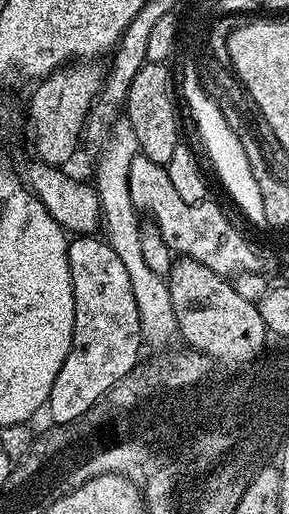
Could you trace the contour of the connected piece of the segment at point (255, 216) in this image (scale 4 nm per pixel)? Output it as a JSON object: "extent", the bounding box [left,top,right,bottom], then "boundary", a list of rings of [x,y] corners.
{"extent":[184,95,264,227],"boundary":[[[201,95],[199,99],[186,97],[184,102],[196,124],[197,137],[201,140],[201,145],[205,148],[205,153],[209,156],[209,161],[213,164],[213,169],[217,172],[222,187],[229,192],[229,197],[237,204],[238,211],[251,224],[259,225],[259,227],[264,226],[263,197],[260,195],[259,185],[255,175],[252,174],[251,164],[247,161],[247,154],[243,151],[243,146],[236,137],[236,132],[228,129],[228,125],[225,125],[221,114],[218,113],[217,109],[214,109],[211,101],[205,99],[205,95]]]}

